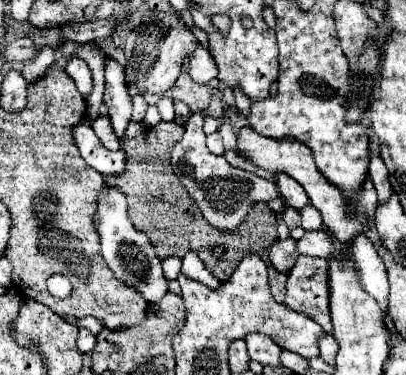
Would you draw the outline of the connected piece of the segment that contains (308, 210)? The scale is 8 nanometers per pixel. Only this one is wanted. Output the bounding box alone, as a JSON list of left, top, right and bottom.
[300,205,322,231]

